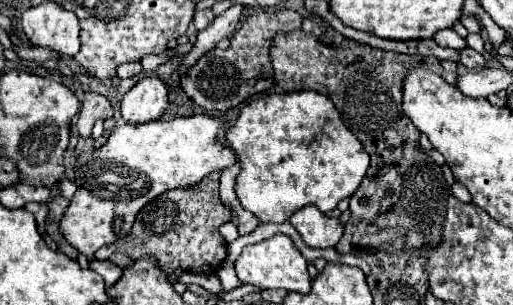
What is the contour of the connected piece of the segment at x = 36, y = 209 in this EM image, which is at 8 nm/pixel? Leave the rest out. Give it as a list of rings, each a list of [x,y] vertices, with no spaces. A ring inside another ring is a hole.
[[[26,204],[24,206],[28,212],[36,216],[36,224],[42,236],[46,236],[46,218],[48,218],[48,204]]]

